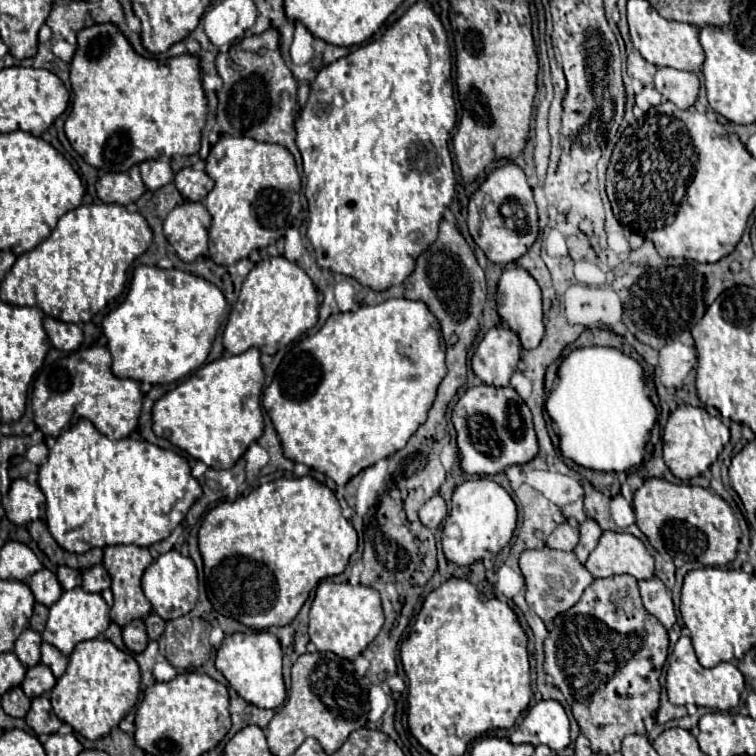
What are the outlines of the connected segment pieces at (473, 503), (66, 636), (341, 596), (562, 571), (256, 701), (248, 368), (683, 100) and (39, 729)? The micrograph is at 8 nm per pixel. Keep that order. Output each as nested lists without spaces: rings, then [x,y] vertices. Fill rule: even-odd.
[[[488,477],[464,481],[454,489],[452,509],[442,529],[444,555],[456,565],[470,565],[484,557],[496,557],[496,553],[508,545],[514,535],[518,509],[508,491]]]
[[[82,587],[64,591],[62,597],[50,607],[46,629],[42,631],[42,641],[54,645],[64,655],[70,655],[80,641],[100,637],[110,625],[110,607],[104,603],[100,593],[86,593]]]
[[[322,581],[318,585],[316,597],[310,607],[310,641],[316,645],[318,651],[334,651],[336,655],[342,655],[344,659],[354,661],[374,641],[382,623],[384,623],[384,613],[382,613],[378,591],[364,585],[352,587],[350,583],[332,583],[332,581]]]
[[[550,547],[524,551],[520,555],[520,569],[522,569],[524,581],[526,581],[526,603],[546,623],[548,629],[554,625],[556,615],[564,613],[572,605],[576,605],[578,599],[582,597],[584,589],[594,581],[590,571],[578,563],[574,551],[564,553],[564,551],[556,551]]]
[[[268,631],[226,635],[216,653],[216,669],[226,677],[230,687],[250,705],[262,709],[278,709],[286,699],[286,687],[282,679],[282,649],[278,639]]]
[[[254,347],[240,355],[228,355],[206,363],[154,403],[154,433],[194,459],[204,461],[210,469],[230,469],[244,455],[248,445],[262,435],[262,385],[264,371],[260,365],[260,351]]]
[[[662,67],[656,71],[654,83],[660,95],[672,101],[678,109],[690,109],[698,97],[698,77],[688,71]]]
[[[46,695],[32,699],[32,709],[26,713],[26,723],[36,735],[52,735],[62,725],[62,721],[54,715]]]

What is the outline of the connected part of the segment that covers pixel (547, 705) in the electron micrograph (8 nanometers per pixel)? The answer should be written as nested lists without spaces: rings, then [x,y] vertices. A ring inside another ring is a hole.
[[[556,699],[538,701],[524,717],[522,725],[510,735],[512,743],[548,745],[552,751],[562,751],[570,745],[570,721]]]

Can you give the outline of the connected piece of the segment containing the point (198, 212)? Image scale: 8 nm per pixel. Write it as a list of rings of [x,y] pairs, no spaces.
[[[184,201],[164,219],[164,235],[182,261],[194,261],[208,251],[210,213],[202,203]]]

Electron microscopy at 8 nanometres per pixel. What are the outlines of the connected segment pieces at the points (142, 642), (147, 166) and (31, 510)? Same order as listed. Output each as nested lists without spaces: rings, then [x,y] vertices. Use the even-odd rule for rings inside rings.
[[[140,619],[126,625],[122,629],[122,637],[124,637],[126,647],[132,653],[142,653],[146,649],[146,645],[148,645],[148,635],[146,635],[146,629],[144,629],[144,621],[140,621]]]
[[[152,159],[140,163],[140,175],[148,191],[156,191],[174,179],[174,173],[166,161]]]
[[[16,479],[3,497],[2,506],[6,517],[14,525],[28,525],[28,523],[44,517],[46,497],[38,485],[32,485],[24,479]]]

